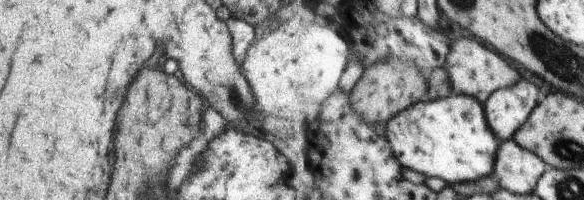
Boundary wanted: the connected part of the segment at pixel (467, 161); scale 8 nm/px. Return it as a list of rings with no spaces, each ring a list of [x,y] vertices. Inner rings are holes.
[[[454,94],[441,99],[426,99],[389,121],[386,125],[386,138],[389,139],[395,157],[402,166],[423,173],[426,177],[442,178],[447,184],[467,183],[489,177],[495,172],[498,154],[503,141],[495,133],[487,118],[486,107],[477,97],[466,94]]]

